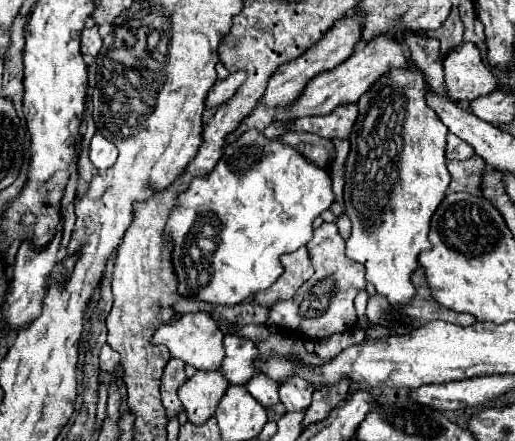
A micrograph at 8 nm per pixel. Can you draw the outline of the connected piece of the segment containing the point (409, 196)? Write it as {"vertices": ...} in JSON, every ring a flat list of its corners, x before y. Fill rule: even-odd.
{"vertices":[[406,66,406,68,390,68,382,78,378,78,378,82,366,92,362,94,362,98,358,100,358,118,356,124,350,132,350,154,346,158,346,186,344,186,344,202,346,202,346,216,352,222,352,236,346,242,346,256,350,256,354,262,362,264,366,268,366,282,376,286,376,292,382,292,386,298,390,298,390,302,410,302,412,296,416,294,412,282,410,282,410,274,418,268,418,254,422,250,430,250,430,242,428,242,428,228,430,228,430,218,434,214,434,210,438,208,438,204,442,202,446,188,450,184,450,172,446,170,446,158,444,158,444,150,446,150,446,134,448,128,440,122,438,114,426,104,426,92,428,92,428,84,426,84,426,76,420,68,416,66]]}

